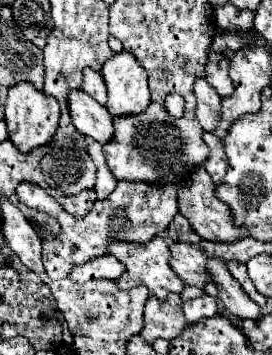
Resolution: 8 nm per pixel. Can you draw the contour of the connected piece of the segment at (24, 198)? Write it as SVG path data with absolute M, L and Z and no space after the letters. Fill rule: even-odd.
M31 182L19 184L19 198L23 204L33 208L43 208L49 216L55 216L61 224L61 236L51 238L43 236L43 264L51 280L61 280L71 274L79 264L85 264L97 256L105 256L113 240L125 240L133 244L147 244L153 236L159 236L167 230L177 210L177 188L143 184L143 182L117 182L117 188L105 200L95 200L91 212L85 218L77 218L63 210L63 206L49 196L41 186Z

